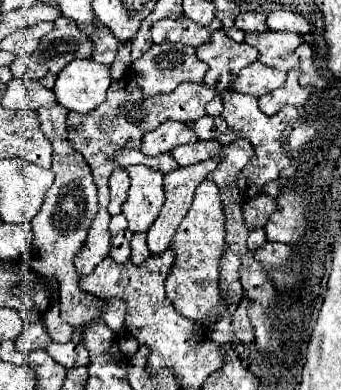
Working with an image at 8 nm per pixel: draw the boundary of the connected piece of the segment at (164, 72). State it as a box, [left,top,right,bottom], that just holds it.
[131,42,207,96]

